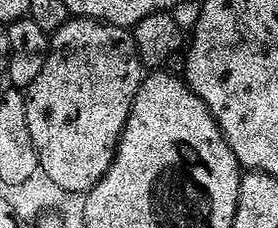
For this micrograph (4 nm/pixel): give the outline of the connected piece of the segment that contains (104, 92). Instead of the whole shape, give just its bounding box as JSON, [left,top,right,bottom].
[25,18,145,194]

